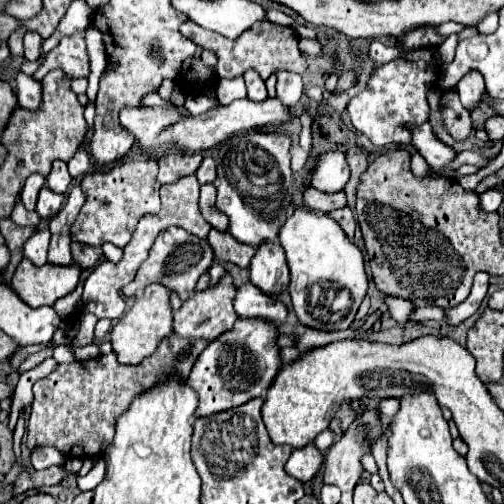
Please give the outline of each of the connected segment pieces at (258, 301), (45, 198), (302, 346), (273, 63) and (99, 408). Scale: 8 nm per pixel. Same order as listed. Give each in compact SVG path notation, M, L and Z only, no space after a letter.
M253 284L237 286L237 294L233 300L233 308L239 314L239 318L255 318L263 316L273 322L285 322L287 320L287 308L279 302L275 296L261 294Z
M47 186L39 192L39 200L37 200L37 214L41 216L41 218L51 218L51 216L55 216L55 212L59 212L59 208L61 208L61 204L63 204L63 194L55 194L55 192L51 192Z
M307 328L303 336L299 336L299 342L297 342L297 350L301 354L313 350L313 348L319 348L319 346L327 346L335 342L335 332L319 332L319 330L313 330L313 328Z
M191 20L183 22L179 26L179 32L183 36L187 36L189 40L193 40L197 46L201 46L205 50L211 50L217 56L217 76L219 78L241 76L247 68L257 70L263 80L267 80L277 70L295 70L297 74L303 74L307 70L307 62L305 62L305 58L301 56L301 52L297 48L299 36L295 34L295 30L273 24L269 20L263 20L263 22L247 28L247 32L243 32L237 40L229 40L229 38L217 34L217 32L205 30L205 28L201 28L199 24L195 24Z
M177 334L165 336L159 348L137 366L117 364L111 352L85 362L59 364L47 378L33 384L33 402L27 423L27 446L55 446L63 456L101 456L115 436L115 418L129 408L131 400L145 388L153 386L163 372L177 370L183 380L189 376L197 356L207 346L207 340L185 340Z

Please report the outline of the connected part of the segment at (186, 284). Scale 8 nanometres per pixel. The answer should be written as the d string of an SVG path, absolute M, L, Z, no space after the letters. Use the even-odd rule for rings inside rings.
M171 226L155 238L147 260L139 266L135 280L131 284L127 284L121 290L121 294L123 296L135 296L135 292L141 292L147 284L163 284L167 290L179 294L181 300L187 300L193 294L199 276L211 266L211 262L213 262L213 250L207 244L207 240L201 240L197 236L187 234L183 228Z

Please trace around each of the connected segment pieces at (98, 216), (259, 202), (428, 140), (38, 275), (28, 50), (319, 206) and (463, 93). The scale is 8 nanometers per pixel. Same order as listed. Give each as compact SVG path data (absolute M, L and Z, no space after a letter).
M137 158L137 160L125 160L121 164L115 164L109 170L103 172L89 172L81 180L81 188L87 194L87 202L83 204L75 224L71 224L71 240L79 244L89 244L89 246L103 246L105 242L111 242L119 248L123 248L129 240L131 234L143 214L155 214L159 212L161 200L159 200L159 184L155 182L157 176L157 162L153 158Z
M255 130L235 134L217 146L217 156L215 156L217 180L213 182L213 186L217 188L215 208L229 218L227 232L235 236L235 240L249 244L253 248L259 248L259 244L263 242L277 242L279 228L287 220L287 208L291 206L289 188L291 188L293 178L291 178L291 168L289 168L289 160L291 160L289 150L291 150L291 138L287 134L255 132Z
M421 124L411 128L411 144L413 150L417 150L429 166L433 166L435 170L443 168L447 162L451 162L455 158L453 148L445 146L443 142L439 142L431 130L431 124Z
M27 258L19 262L9 286L13 288L19 298L31 308L39 306L53 306L57 298L67 296L75 290L81 276L81 268L73 266L53 266L45 264L41 268L33 266Z
M25 32L23 36L23 48L25 48L25 58L39 58L39 46L43 38L37 32Z
M307 188L303 194L305 204L315 210L315 212L323 212L329 214L331 210L337 208L345 208L347 206L347 198L345 192L335 192L335 194L325 194L325 192L317 192L315 188Z
M469 72L459 84L457 84L457 92L461 96L461 102L463 106L473 112L479 102L483 100L483 94L485 94L485 82L483 82L483 76L479 72Z

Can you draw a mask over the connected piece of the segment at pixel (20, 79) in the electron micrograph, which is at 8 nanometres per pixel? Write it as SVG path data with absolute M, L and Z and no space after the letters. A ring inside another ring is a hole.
M17 74L15 76L17 88L15 88L15 96L19 100L21 108L29 108L29 110L37 110L39 108L39 100L41 100L41 84L37 80L33 80L27 74Z

